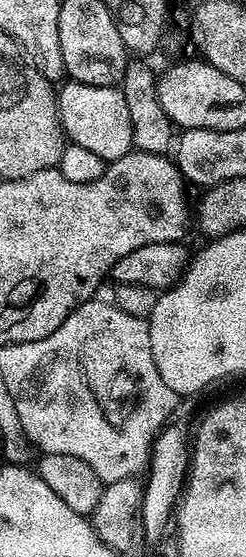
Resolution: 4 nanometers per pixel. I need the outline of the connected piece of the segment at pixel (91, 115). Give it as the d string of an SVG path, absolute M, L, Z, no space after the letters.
M65 81L58 90L60 123L68 142L102 156L106 164L118 161L133 149L129 109L120 88Z

